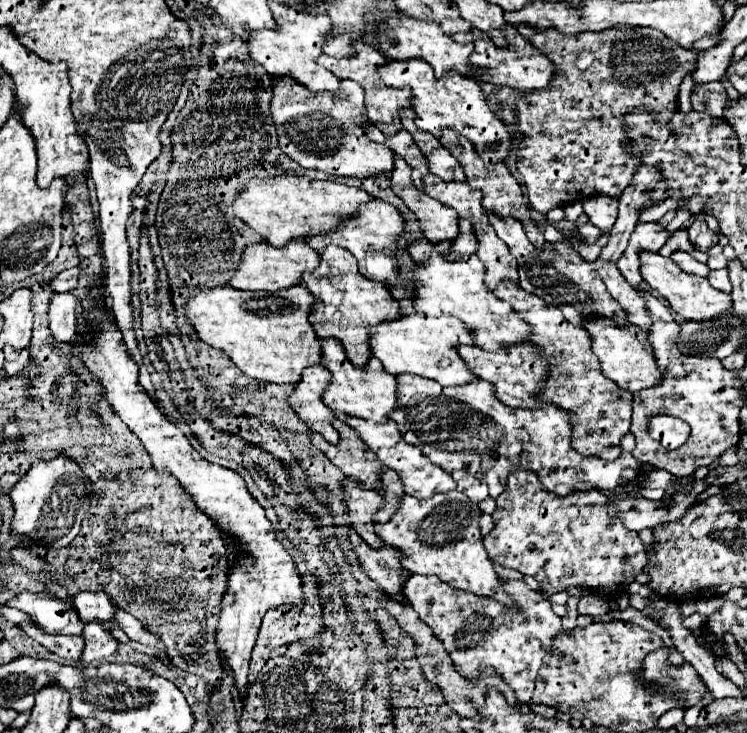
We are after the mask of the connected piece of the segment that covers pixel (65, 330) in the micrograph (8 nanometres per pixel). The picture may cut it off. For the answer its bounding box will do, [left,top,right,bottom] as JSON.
[50,292,80,342]

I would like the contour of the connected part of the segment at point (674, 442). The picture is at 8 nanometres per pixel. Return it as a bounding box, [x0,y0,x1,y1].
[648,416,690,450]

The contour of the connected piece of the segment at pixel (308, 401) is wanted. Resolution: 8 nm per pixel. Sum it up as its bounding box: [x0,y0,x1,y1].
[290,364,340,444]

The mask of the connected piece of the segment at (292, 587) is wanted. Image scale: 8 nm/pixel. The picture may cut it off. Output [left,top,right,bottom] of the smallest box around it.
[76,304,304,694]

